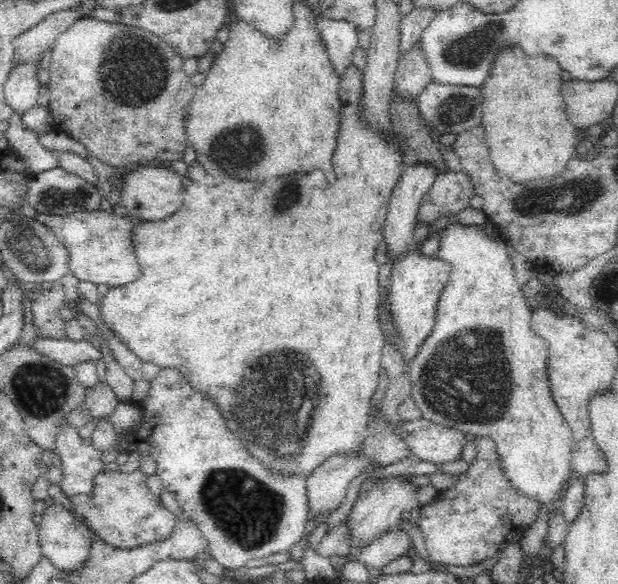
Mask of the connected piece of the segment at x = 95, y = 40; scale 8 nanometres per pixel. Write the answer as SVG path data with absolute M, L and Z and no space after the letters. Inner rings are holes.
M78 18L50 47L46 66L49 70L48 111L54 120L53 130L76 139L94 157L114 167L130 163L182 160L186 151L186 108L197 87L184 70L180 57L167 41L154 33L118 22Z

